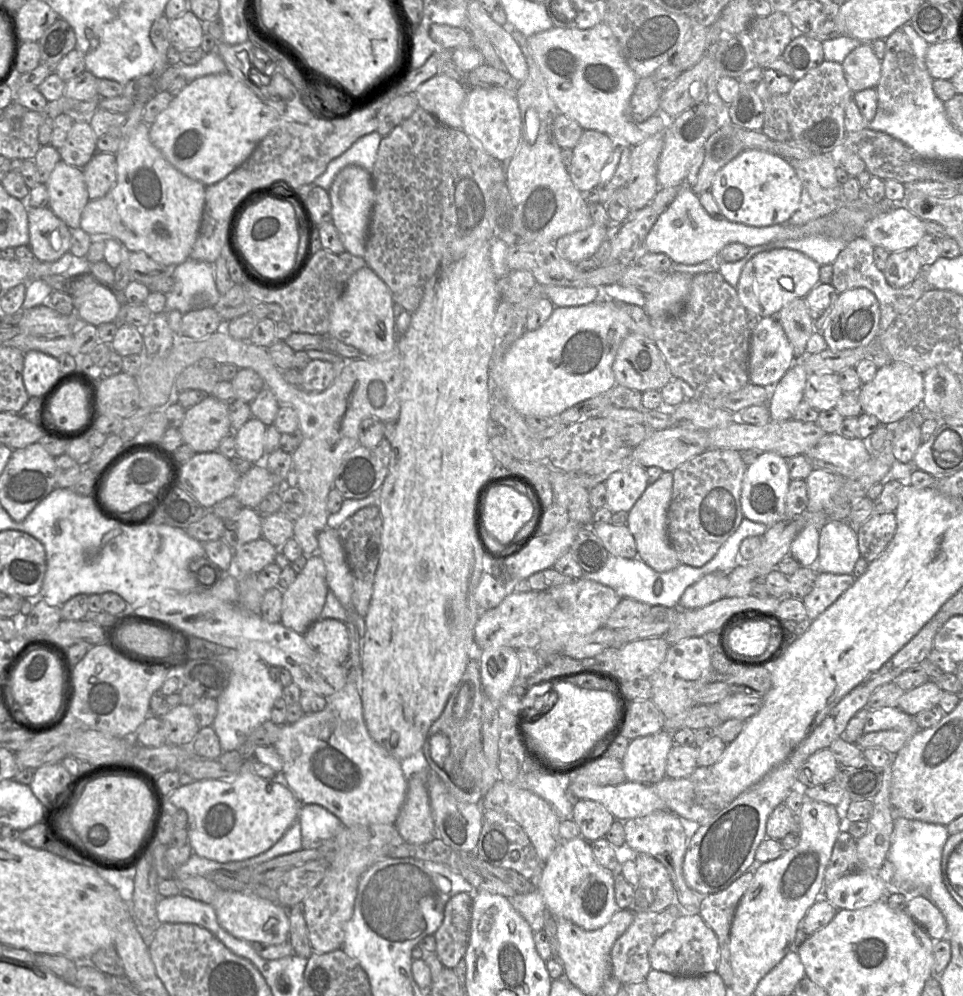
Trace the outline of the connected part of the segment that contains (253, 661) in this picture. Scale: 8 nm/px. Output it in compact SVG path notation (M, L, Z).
M219 645L215 657L201 659L218 659L229 668L228 682L216 698L217 714L211 727L219 737L222 752L239 749L257 726L270 720L275 701L282 698L283 686L271 678L269 665L252 651L238 651Z

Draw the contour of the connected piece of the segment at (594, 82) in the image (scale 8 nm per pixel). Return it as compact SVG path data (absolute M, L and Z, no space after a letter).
M605 22L587 29L552 27L529 36L527 42L559 113L574 119L584 130L605 133L617 143L634 147L669 126L667 116L660 108L643 122L636 122L633 119L630 100L639 78L626 62L617 37Z

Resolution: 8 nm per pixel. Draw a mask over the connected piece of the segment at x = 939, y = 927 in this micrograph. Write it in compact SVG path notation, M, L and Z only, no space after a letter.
M920 895L910 896L906 911L934 941L946 938L946 920L941 911L928 899Z

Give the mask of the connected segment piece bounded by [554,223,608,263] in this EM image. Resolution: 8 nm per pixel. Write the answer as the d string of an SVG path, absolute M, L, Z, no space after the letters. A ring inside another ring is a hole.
M591 224L584 230L564 235L554 244L559 255L572 263L593 256L607 234L608 226Z

